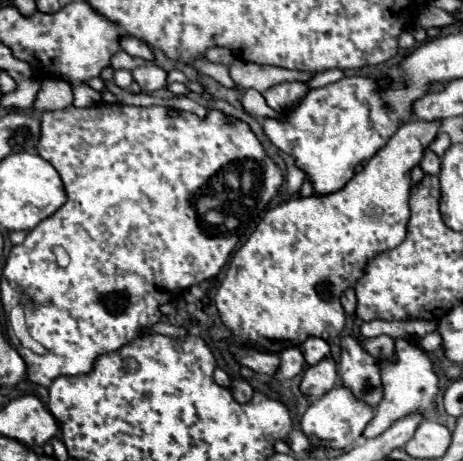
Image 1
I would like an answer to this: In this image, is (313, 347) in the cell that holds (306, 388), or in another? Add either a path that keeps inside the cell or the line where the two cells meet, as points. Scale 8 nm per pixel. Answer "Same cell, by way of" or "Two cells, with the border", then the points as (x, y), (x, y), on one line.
Two cells, with the border (308, 366), (317, 365), (320, 361), (322, 361), (322, 359), (327, 359), (330, 357)

